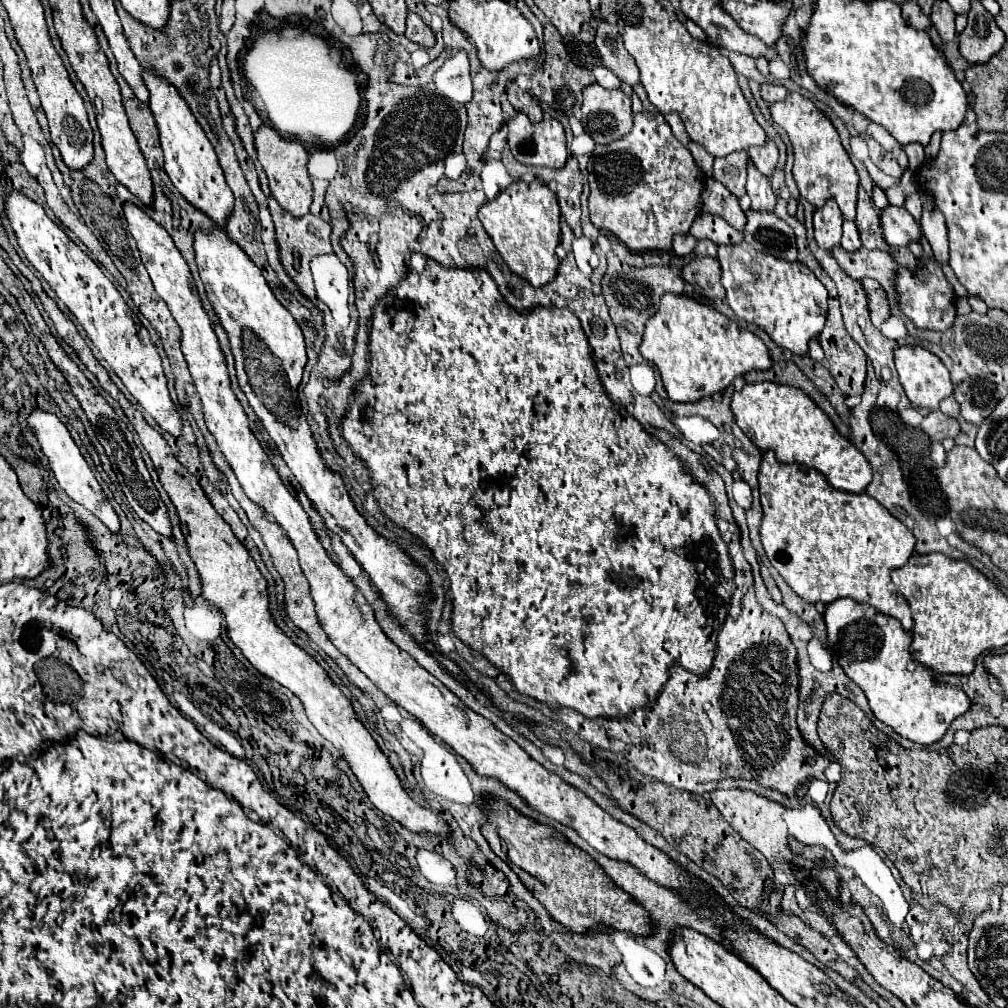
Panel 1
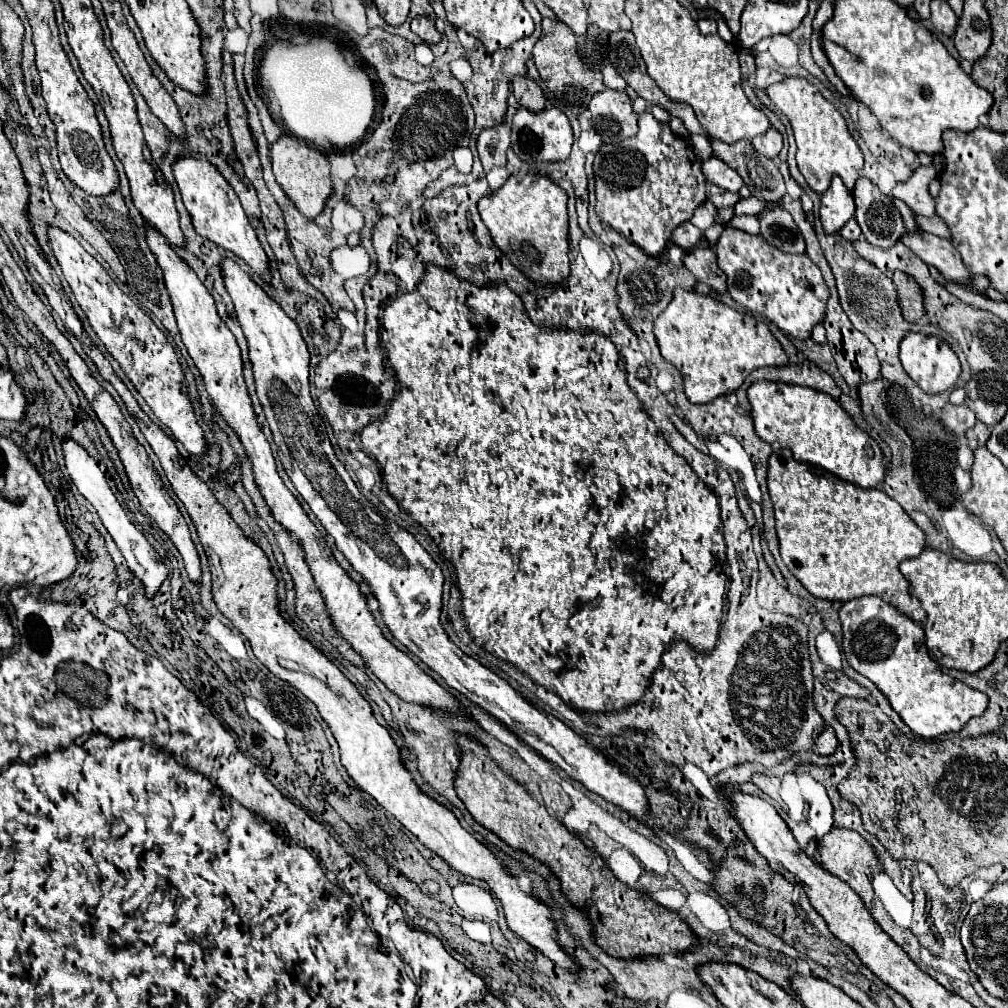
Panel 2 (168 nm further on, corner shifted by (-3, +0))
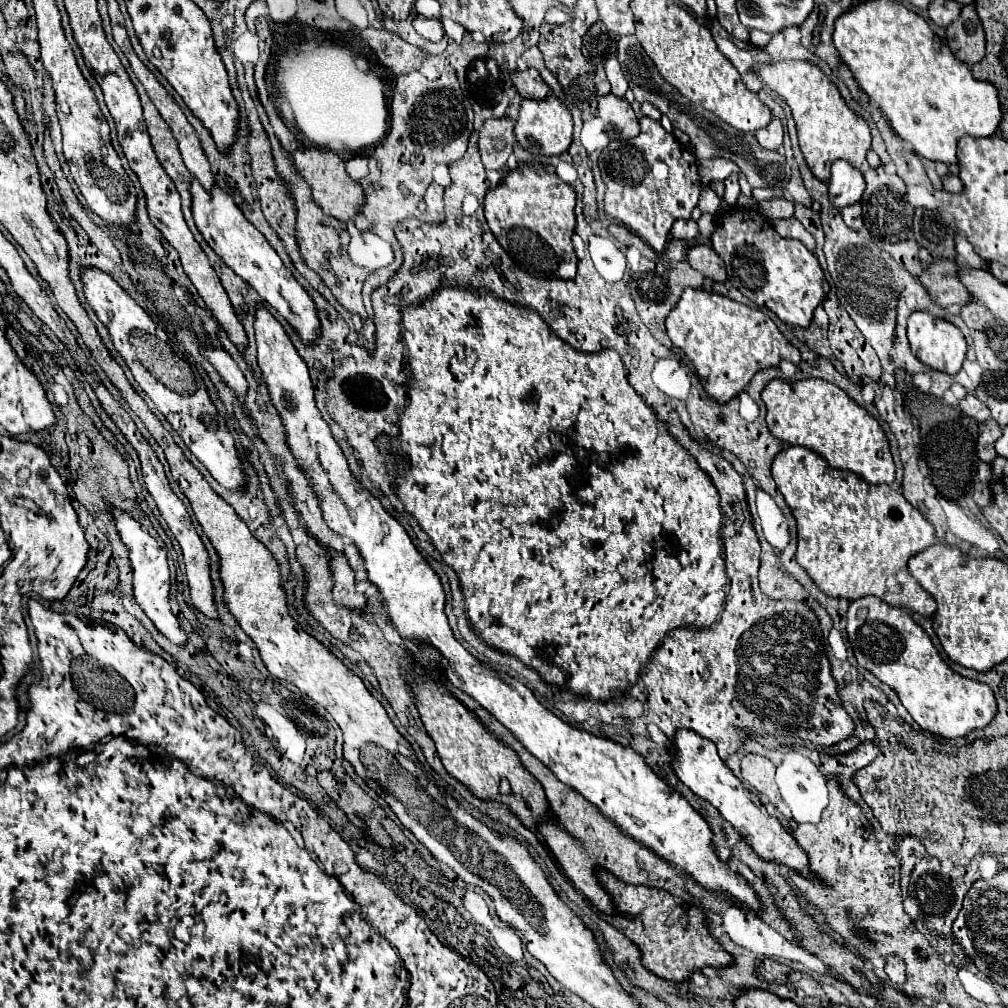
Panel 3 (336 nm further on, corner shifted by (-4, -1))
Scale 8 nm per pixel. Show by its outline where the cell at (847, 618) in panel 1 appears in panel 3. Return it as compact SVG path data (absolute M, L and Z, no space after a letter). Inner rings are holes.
M862 597L850 603L846 631L858 665L890 685L924 731L956 739L986 727L994 719L998 707L990 685L952 671L940 657L930 635L908 615L908 611L892 607L878 597Z

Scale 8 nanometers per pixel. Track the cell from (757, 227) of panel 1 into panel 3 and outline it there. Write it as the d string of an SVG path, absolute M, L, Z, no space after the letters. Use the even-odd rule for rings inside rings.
M790 217L790 219L778 219L774 221L774 229L782 235L782 237L792 237L798 239L806 245L806 249L814 251L814 237L802 227L802 223L798 223L798 219Z

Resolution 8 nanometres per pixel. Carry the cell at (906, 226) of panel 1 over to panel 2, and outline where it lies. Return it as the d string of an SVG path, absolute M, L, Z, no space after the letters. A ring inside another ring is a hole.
M907 230L907 234L901 236L901 242L909 250L913 250L923 262L935 266L947 280L963 284L963 286L969 284L971 276L967 268L963 266L961 256L955 250L951 250L953 246L949 244L947 238L933 236L923 230L915 230L915 232Z

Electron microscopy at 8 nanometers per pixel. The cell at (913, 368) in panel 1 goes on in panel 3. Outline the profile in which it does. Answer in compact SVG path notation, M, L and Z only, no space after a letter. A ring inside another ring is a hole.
M914 311L910 315L910 319L908 319L908 341L910 341L912 353L924 365L928 365L930 369L954 375L954 373L960 371L960 367L964 363L964 357L966 357L966 339L964 339L962 331L956 325L952 325L950 321L938 319L932 313L928 313L928 311Z

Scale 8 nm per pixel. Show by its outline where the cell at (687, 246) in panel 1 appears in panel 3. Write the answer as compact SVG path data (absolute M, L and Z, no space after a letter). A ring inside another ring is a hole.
M678 219L678 223L674 223L674 227L672 227L672 237L676 237L676 239L690 241L696 235L698 235L698 225L694 219Z

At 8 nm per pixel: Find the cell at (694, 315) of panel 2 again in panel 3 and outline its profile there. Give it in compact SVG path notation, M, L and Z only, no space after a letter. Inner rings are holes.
M688 287L682 293L678 305L668 313L666 331L672 343L690 357L708 395L718 403L728 403L744 391L760 369L776 367L782 359L788 359L794 365L800 363L800 351L780 333L764 311L704 289Z

